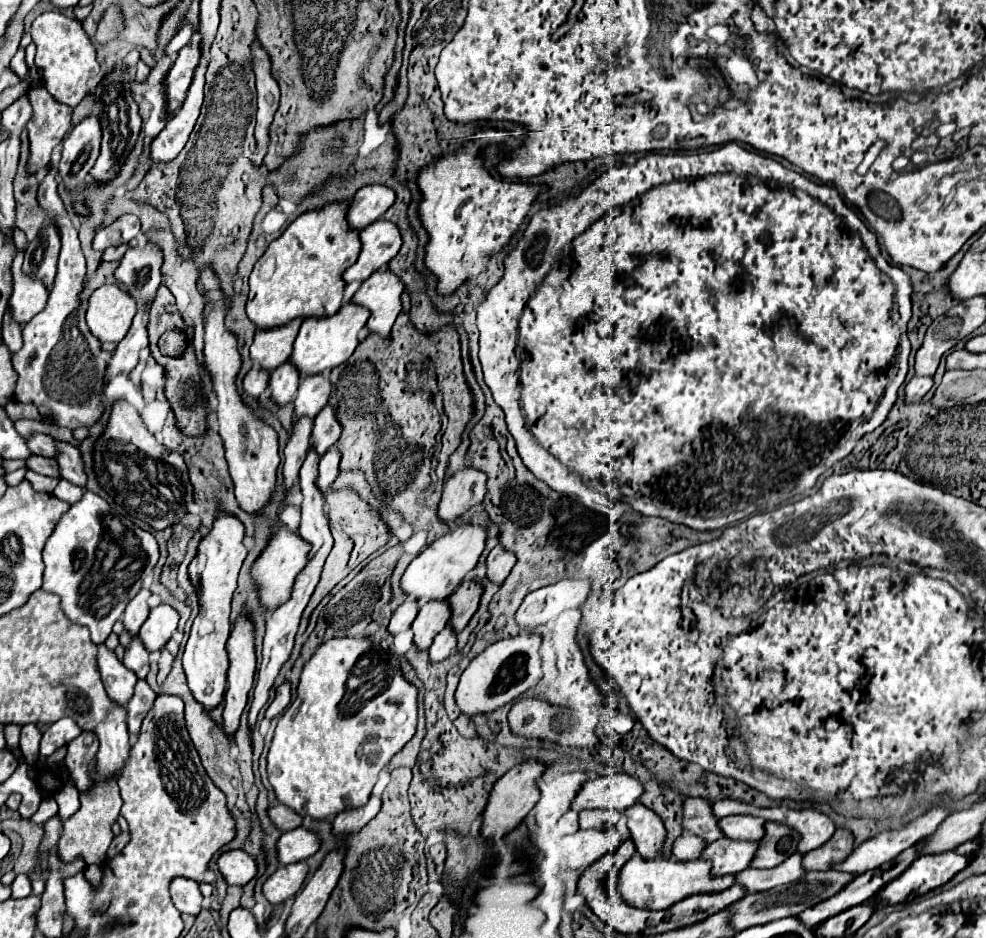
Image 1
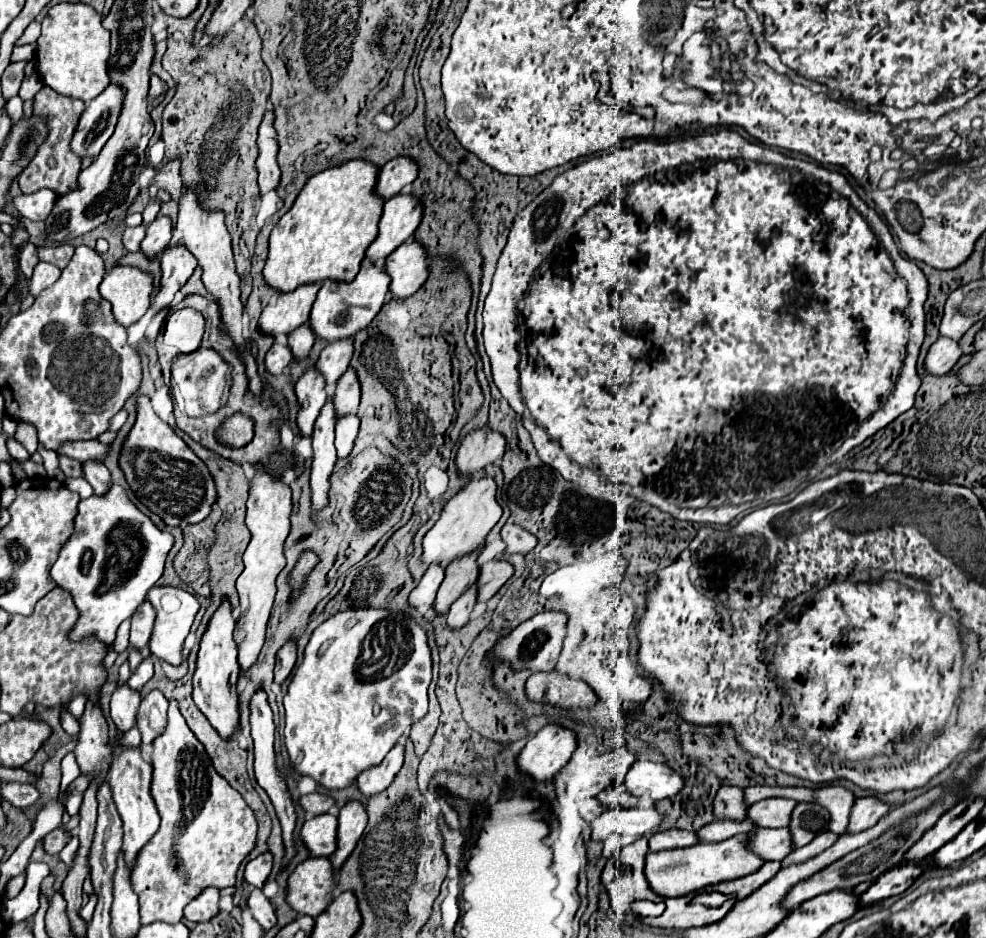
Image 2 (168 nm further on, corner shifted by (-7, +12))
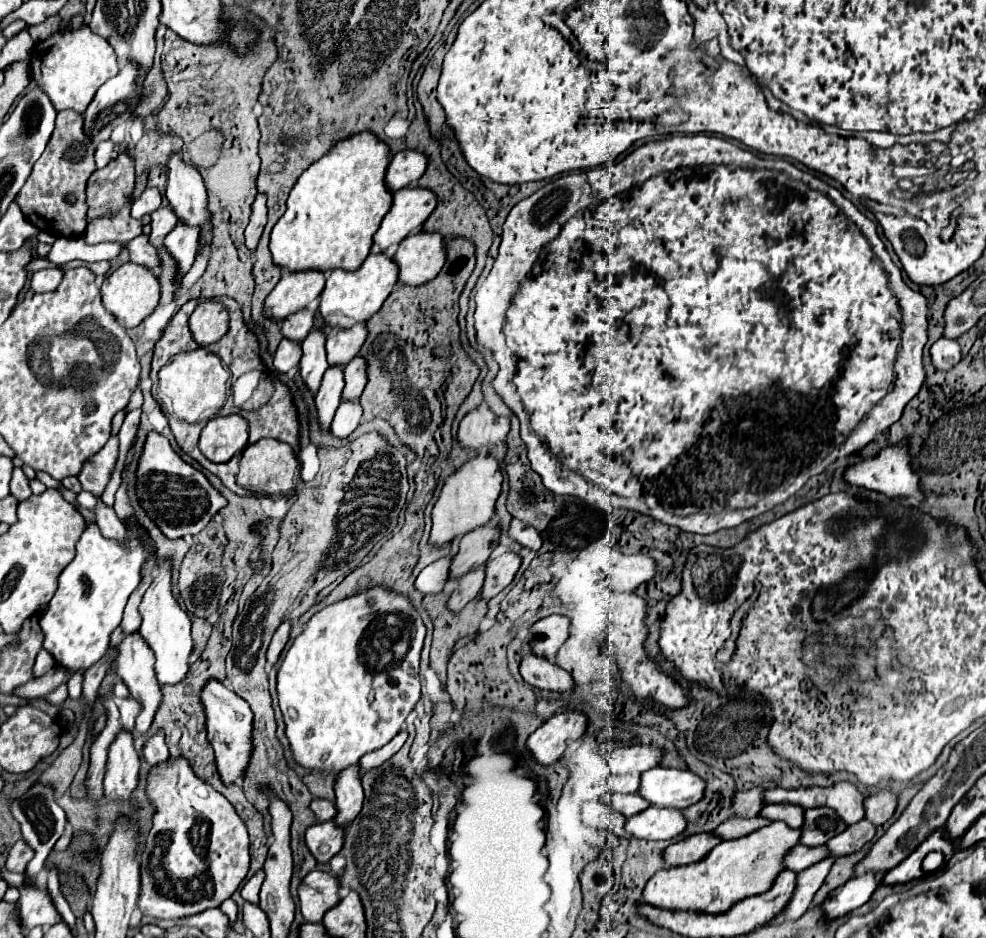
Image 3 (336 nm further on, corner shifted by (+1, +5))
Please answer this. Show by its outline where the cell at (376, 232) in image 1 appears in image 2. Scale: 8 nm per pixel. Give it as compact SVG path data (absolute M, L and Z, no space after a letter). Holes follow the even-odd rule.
M397 194L385 200L383 214L379 220L379 234L367 248L365 256L371 262L387 258L397 246L401 246L421 222L423 208L419 200L411 194Z

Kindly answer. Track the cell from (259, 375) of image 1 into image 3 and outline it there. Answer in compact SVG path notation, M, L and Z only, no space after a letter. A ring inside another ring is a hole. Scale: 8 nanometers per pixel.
M283 339L275 351L275 369L279 373L287 373L289 369L297 367L301 361L301 345L297 341L291 341L291 339Z

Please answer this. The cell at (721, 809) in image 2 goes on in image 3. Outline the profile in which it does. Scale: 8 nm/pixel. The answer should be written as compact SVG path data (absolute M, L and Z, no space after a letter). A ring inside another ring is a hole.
M747 789L747 791L737 791L733 799L733 811L739 817L757 817L763 809L763 791L759 789Z

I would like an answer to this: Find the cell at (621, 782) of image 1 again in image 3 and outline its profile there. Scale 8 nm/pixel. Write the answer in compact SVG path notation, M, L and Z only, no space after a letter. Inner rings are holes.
M655 767L641 775L639 795L657 807L687 809L703 799L705 781L689 769Z

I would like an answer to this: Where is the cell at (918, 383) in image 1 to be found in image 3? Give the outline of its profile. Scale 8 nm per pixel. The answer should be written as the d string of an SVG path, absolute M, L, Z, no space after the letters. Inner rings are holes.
M939 339L931 345L931 359L933 365L941 371L949 371L961 361L961 347L955 339Z

